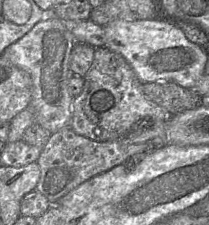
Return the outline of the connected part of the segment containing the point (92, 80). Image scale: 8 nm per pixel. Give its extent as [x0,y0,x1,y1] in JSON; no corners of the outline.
[69,47,169,142]

